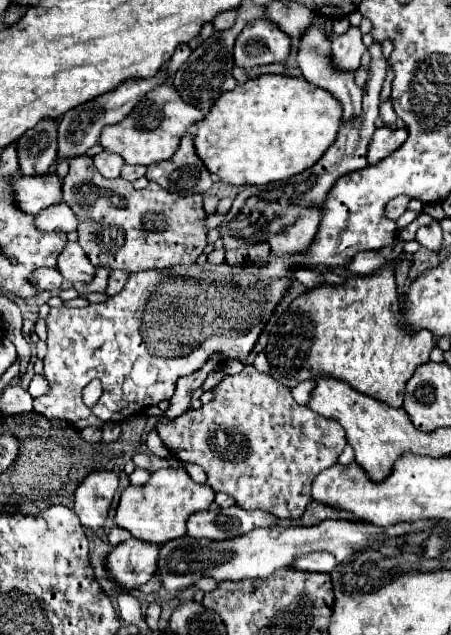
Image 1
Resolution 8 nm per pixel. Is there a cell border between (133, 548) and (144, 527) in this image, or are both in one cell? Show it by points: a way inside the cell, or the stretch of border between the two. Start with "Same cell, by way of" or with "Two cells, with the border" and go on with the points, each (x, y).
Two cells, with the border (133, 536), (136, 539), (140, 539), (140, 541), (162, 544)

